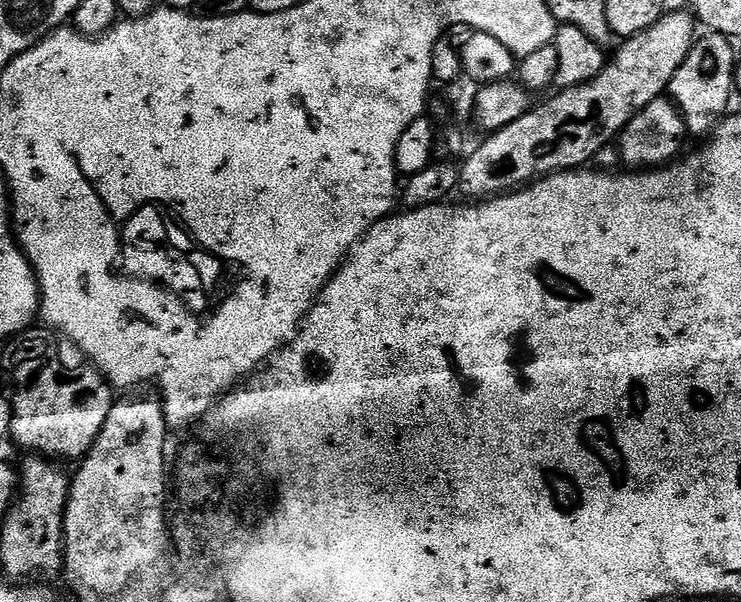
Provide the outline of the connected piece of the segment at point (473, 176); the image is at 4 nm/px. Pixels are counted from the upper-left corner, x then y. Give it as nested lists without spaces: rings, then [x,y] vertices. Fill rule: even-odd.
[[[691,11],[672,12],[660,17],[660,21],[650,26],[642,34],[629,36],[616,53],[607,57],[604,69],[590,82],[582,86],[574,86],[557,91],[557,96],[549,98],[545,104],[537,103],[522,118],[510,122],[510,126],[502,126],[497,132],[485,135],[481,139],[478,150],[463,157],[459,165],[459,195],[464,195],[472,202],[483,202],[497,196],[515,192],[553,172],[570,172],[583,169],[608,143],[615,141],[632,119],[650,102],[661,99],[667,93],[670,82],[682,66],[686,54],[697,39],[697,21]]]

